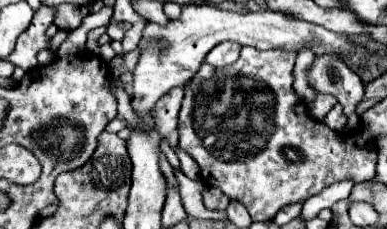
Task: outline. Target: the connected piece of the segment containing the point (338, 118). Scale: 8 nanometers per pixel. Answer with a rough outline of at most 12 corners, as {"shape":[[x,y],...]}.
{"shape":[[336,103],[324,117],[324,123],[340,131],[346,125],[346,115]]}

